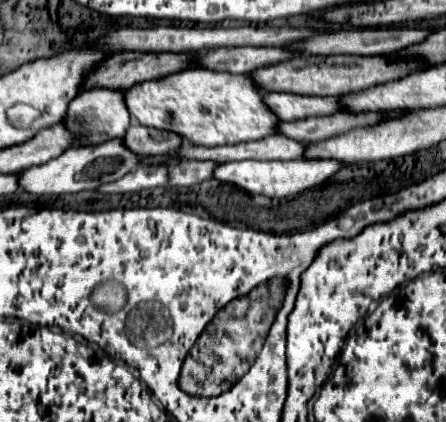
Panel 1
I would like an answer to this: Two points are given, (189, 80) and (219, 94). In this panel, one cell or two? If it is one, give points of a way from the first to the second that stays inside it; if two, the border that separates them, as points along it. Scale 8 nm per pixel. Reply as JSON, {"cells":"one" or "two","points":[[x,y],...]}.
{"cells":"one","points":[[200,95]]}

